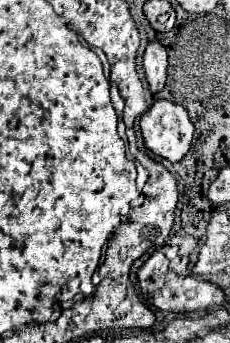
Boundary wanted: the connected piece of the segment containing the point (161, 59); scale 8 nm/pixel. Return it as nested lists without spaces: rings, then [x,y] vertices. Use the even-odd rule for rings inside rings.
[[[149,42],[143,54],[145,78],[149,82],[149,90],[157,94],[165,86],[167,78],[167,50],[159,42]]]

